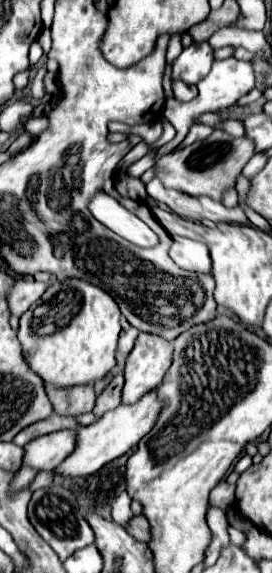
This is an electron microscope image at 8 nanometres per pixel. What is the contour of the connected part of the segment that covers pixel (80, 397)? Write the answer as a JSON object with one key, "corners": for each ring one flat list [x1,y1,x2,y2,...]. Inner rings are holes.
{"corners":[[45,384,45,392,53,404,53,410,63,416,91,412,95,406,95,390,91,384,73,388,53,388,51,384]]}

